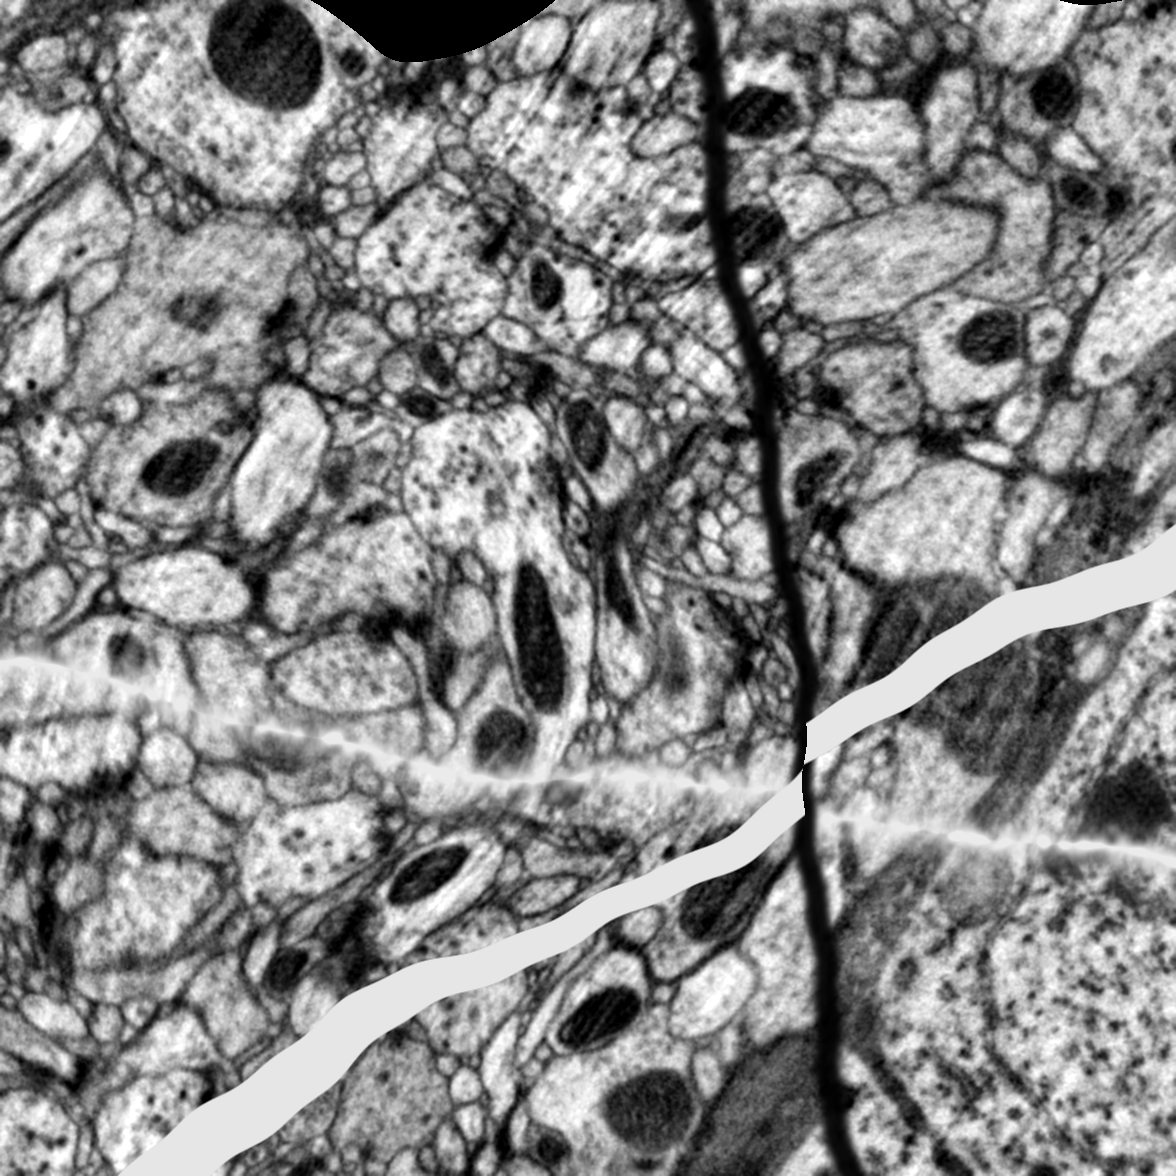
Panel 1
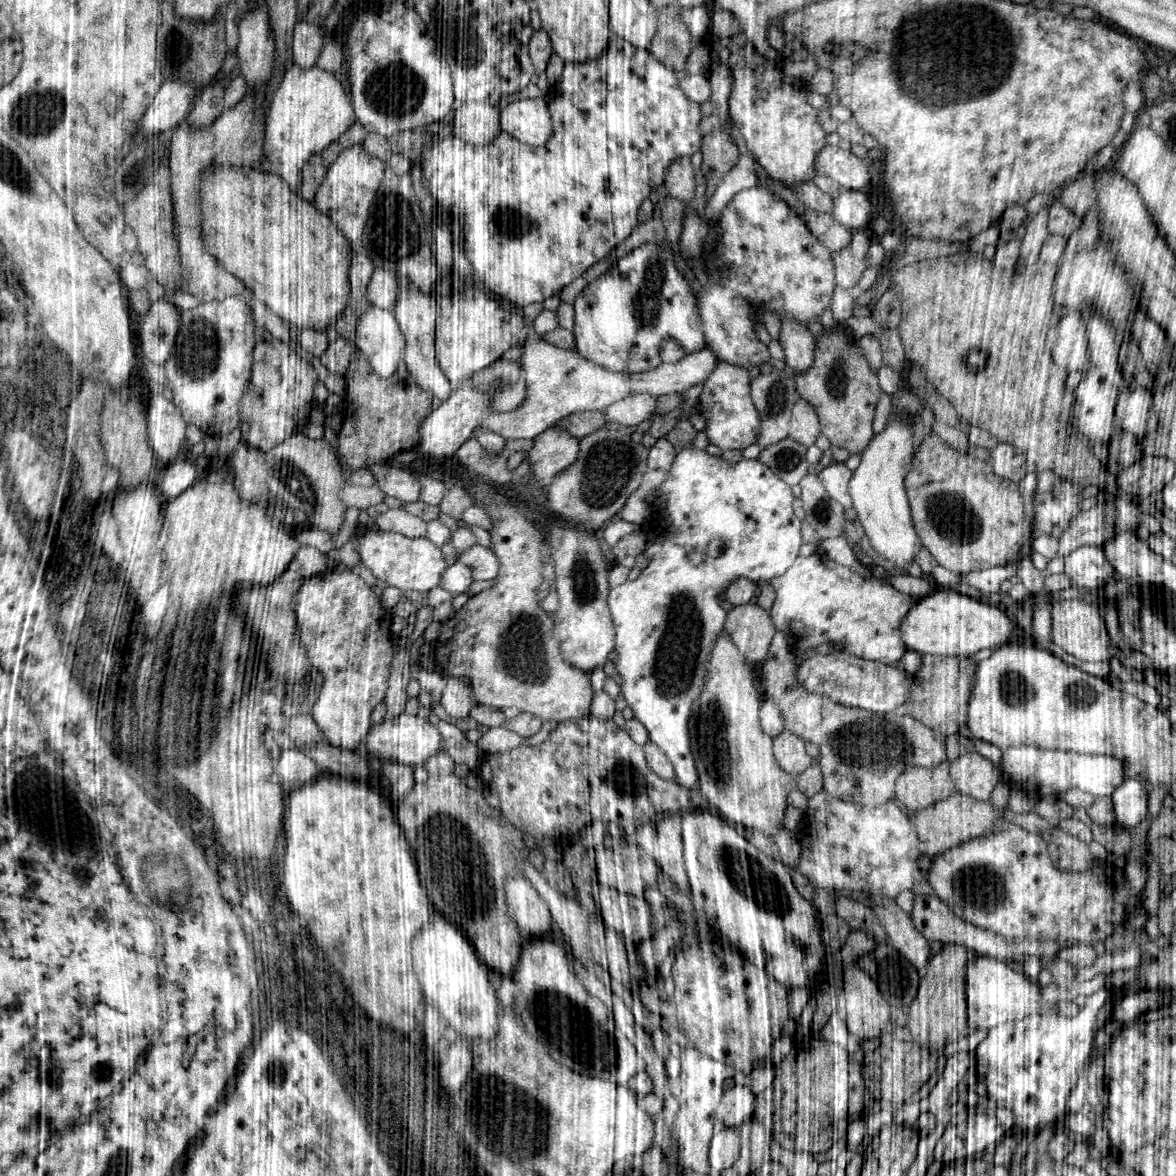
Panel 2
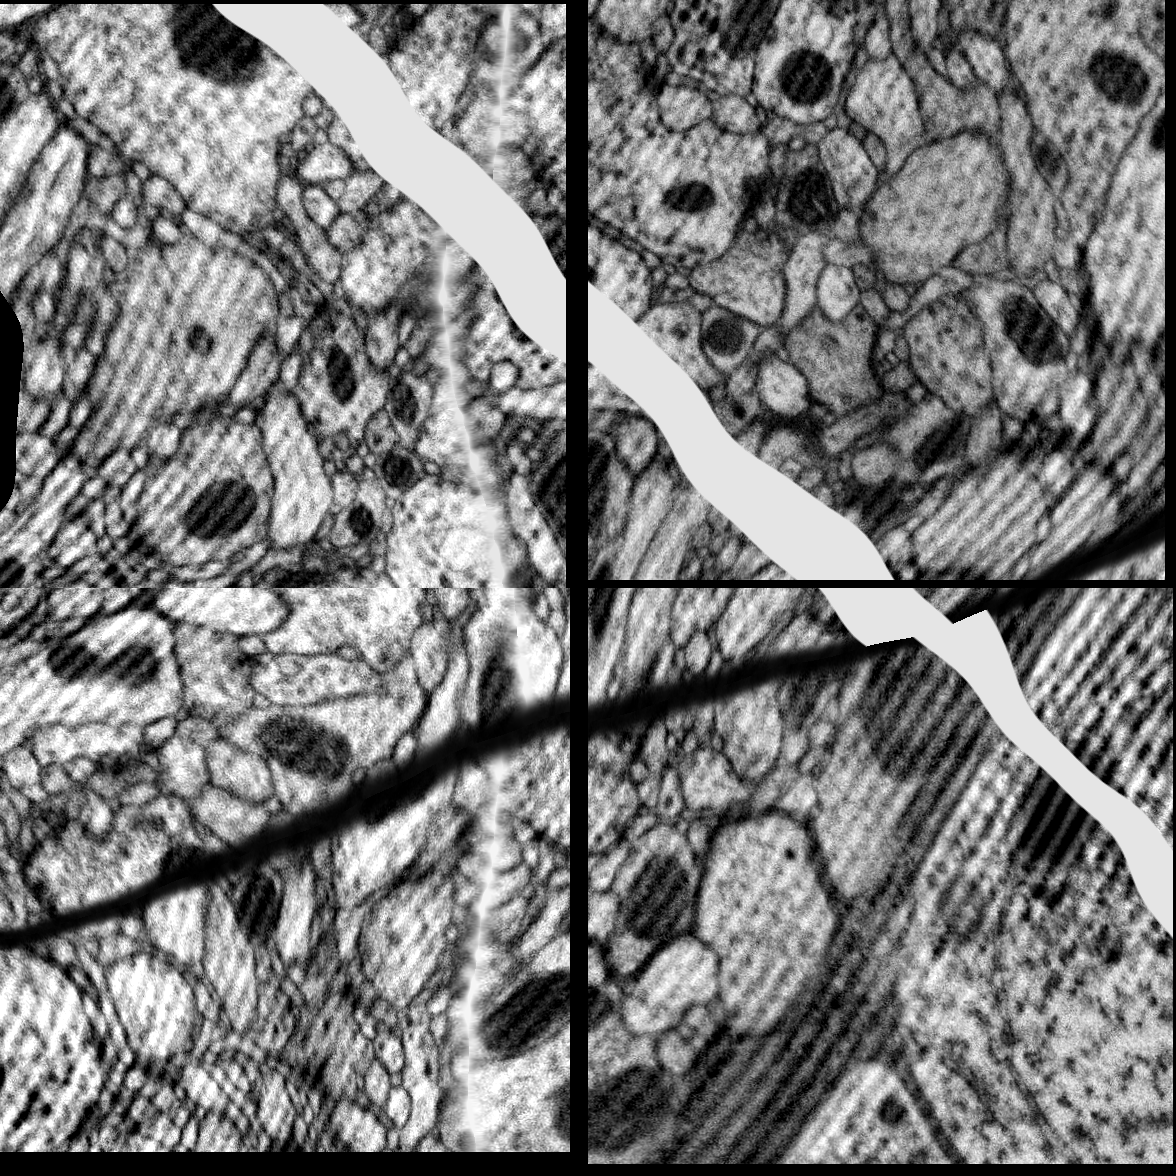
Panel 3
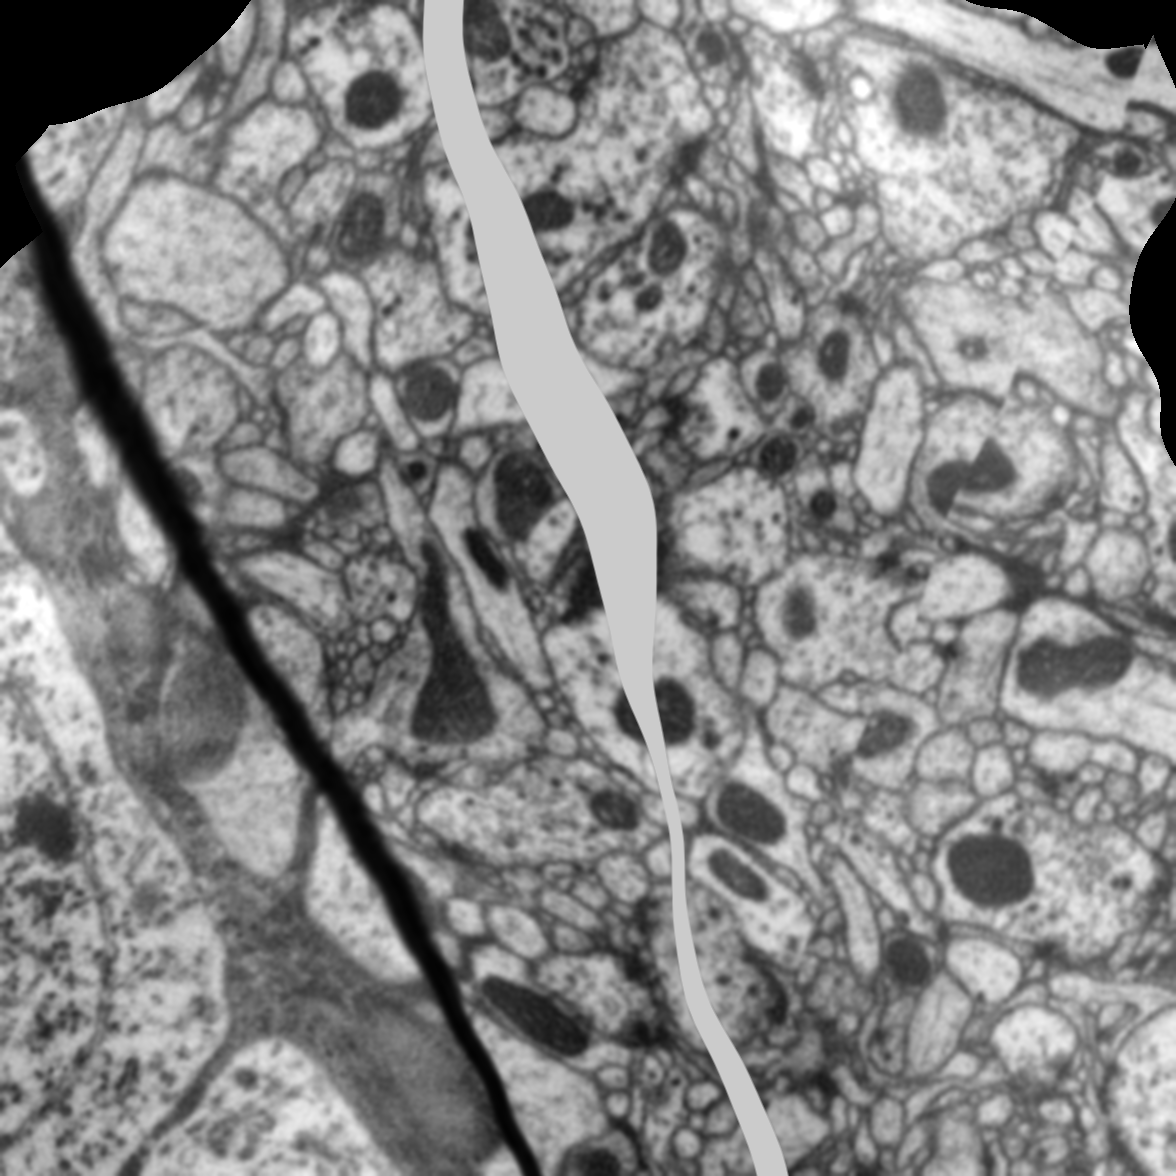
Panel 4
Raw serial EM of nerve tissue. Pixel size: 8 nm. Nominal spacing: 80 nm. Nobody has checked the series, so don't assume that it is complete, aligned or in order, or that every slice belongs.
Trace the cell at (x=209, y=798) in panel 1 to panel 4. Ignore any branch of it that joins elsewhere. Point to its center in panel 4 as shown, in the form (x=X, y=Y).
(x=948, y=755)

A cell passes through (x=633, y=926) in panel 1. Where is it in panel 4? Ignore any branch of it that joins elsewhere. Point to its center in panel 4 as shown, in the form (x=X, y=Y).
(x=464, y=912)

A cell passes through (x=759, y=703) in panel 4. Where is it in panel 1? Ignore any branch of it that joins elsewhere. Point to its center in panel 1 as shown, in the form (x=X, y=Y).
(x=470, y=616)

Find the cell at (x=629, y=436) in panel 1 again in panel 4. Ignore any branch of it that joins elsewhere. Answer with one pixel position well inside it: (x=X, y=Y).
(x=475, y=451)

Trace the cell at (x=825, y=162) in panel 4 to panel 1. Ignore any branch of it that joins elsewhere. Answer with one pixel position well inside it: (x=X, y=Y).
(x=348, y=162)

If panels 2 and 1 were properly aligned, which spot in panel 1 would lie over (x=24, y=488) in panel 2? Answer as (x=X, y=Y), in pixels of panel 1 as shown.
(x=1163, y=462)

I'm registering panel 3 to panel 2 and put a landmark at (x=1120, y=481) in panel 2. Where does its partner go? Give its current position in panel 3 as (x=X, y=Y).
(x=52, y=459)

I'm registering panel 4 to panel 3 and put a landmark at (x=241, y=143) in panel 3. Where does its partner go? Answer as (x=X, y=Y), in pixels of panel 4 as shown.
(x=901, y=191)

